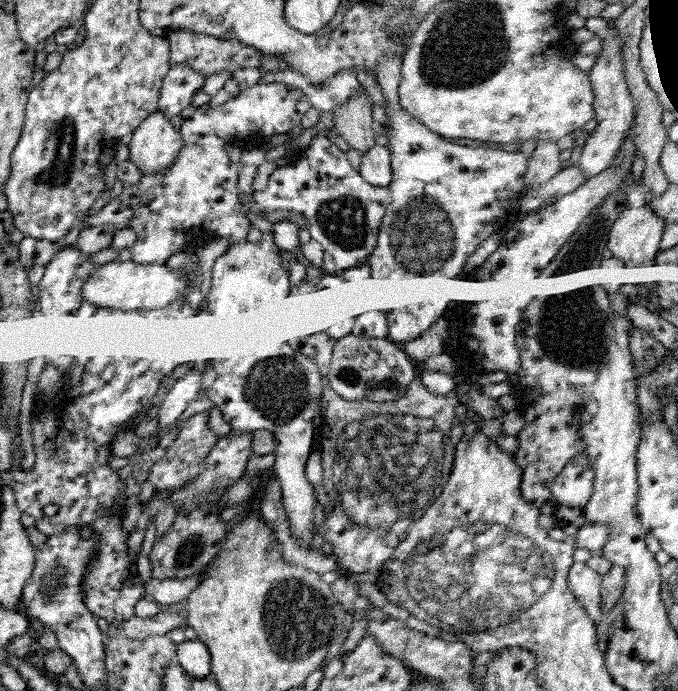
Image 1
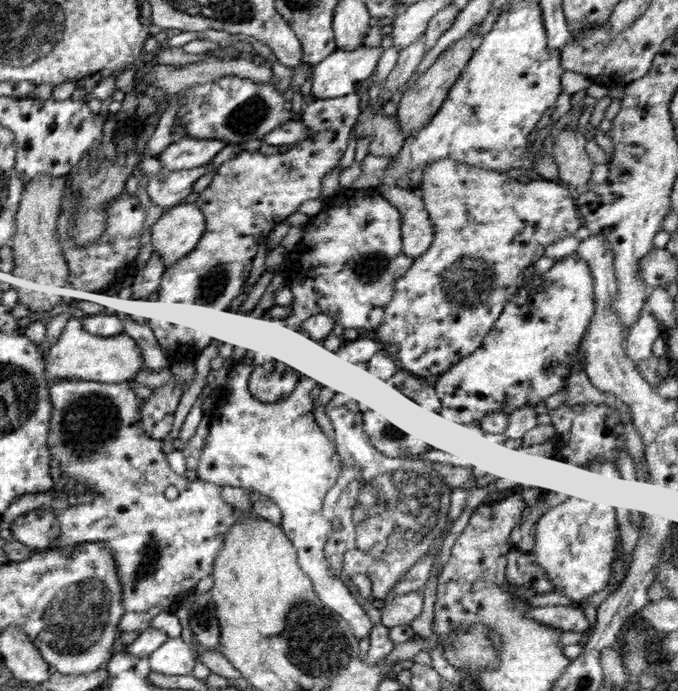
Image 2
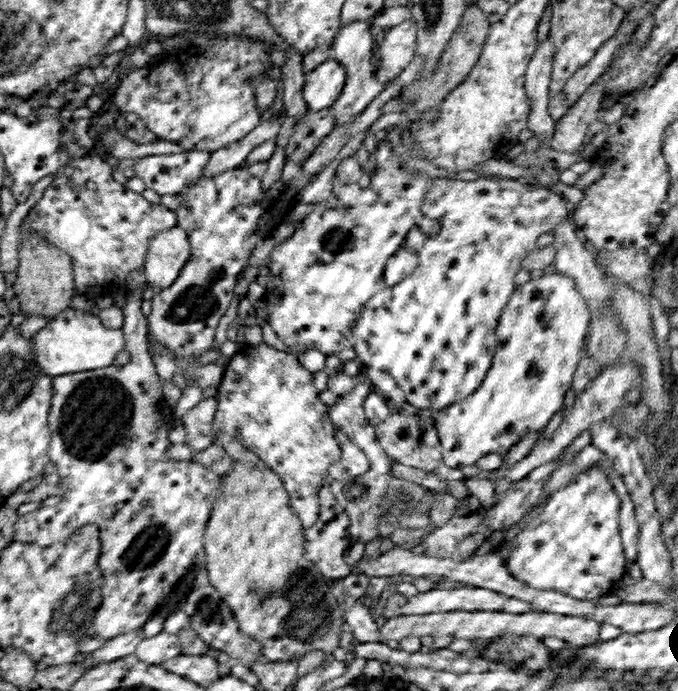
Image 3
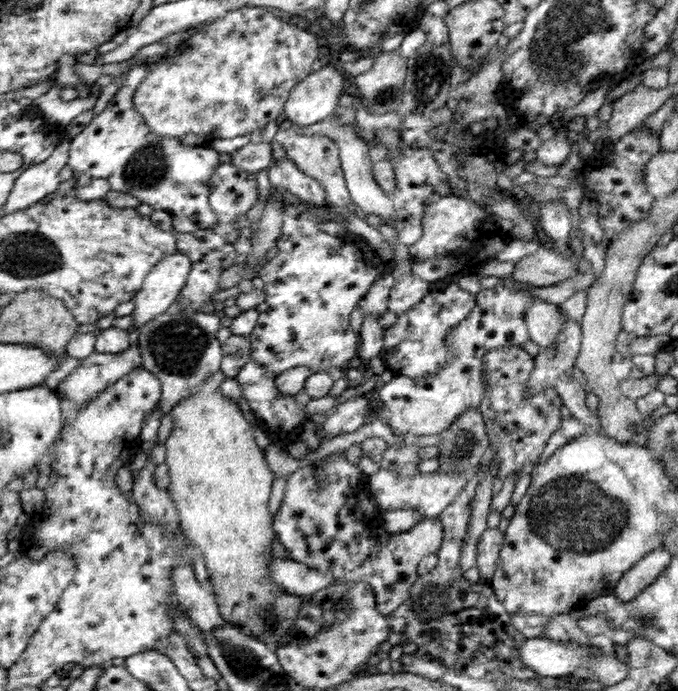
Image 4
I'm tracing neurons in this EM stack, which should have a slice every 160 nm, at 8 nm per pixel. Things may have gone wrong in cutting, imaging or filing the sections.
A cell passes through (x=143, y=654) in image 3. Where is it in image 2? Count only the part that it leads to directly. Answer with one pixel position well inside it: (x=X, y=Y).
(x=175, y=656)

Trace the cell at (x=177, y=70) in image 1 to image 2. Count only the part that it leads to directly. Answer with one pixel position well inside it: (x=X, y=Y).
(x=186, y=153)

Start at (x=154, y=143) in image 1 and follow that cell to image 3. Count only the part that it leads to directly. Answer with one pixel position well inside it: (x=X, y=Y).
(x=166, y=255)

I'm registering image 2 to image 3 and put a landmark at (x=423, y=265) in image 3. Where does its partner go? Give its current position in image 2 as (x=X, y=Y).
(x=432, y=251)

